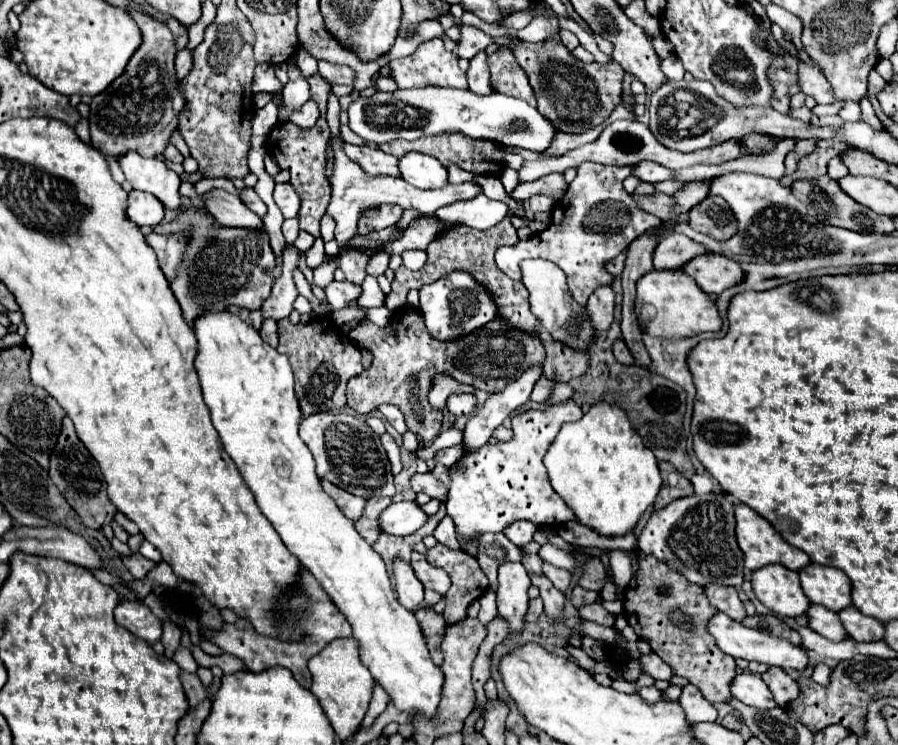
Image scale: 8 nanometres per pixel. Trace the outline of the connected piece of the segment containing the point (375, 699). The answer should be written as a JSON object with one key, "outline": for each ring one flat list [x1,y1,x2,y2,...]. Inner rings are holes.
{"outline":[[376,684,374,686,374,694,372,694,372,700,370,700,370,708,368,708,368,712,366,712,366,718,364,718,364,726,370,726,374,720,376,720,376,716,386,708,386,704,388,704,388,694,380,688,380,684]]}

